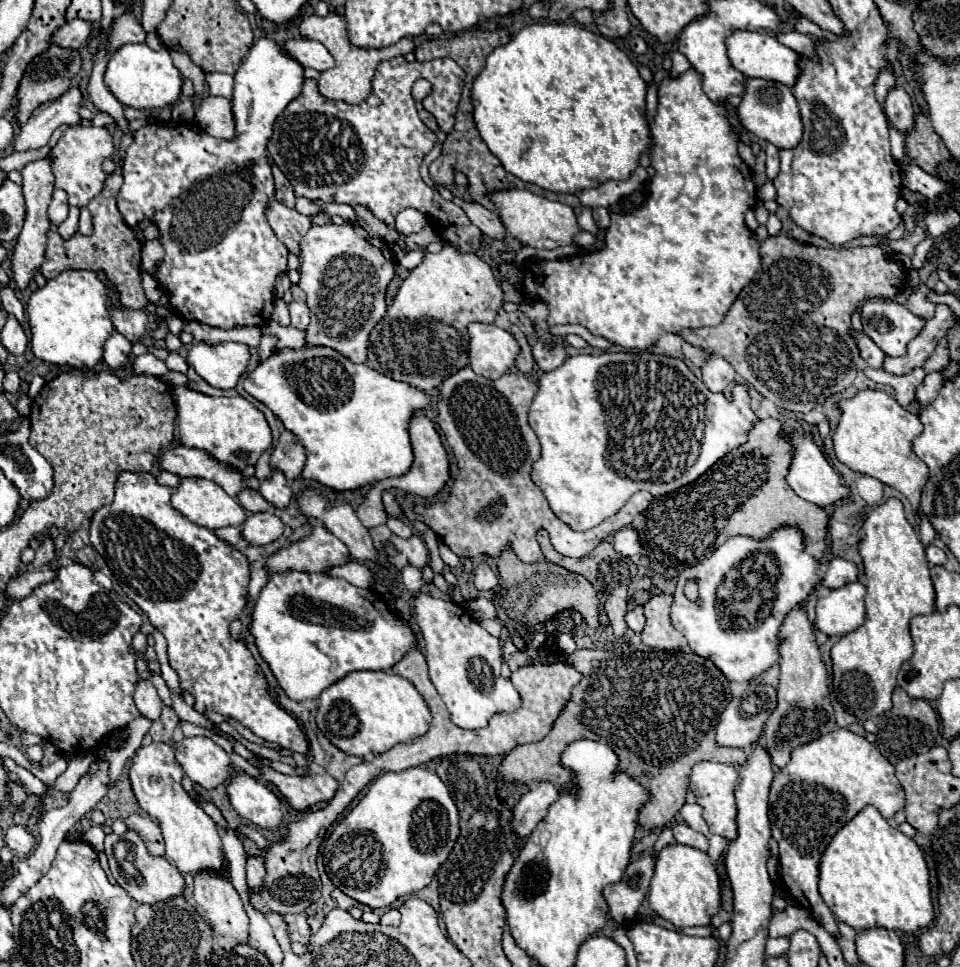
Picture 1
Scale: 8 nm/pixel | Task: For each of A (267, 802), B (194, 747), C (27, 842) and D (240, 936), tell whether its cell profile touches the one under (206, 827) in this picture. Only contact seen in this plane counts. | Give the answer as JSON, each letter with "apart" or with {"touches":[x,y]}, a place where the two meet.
{"A":"apart","B":{"touches":[176,759]},"C":"apart","D":{"touches":[212,873]}}

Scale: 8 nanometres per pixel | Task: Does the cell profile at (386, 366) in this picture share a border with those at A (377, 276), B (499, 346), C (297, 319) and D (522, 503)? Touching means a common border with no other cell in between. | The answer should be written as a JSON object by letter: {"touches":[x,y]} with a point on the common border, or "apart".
{"A":{"touches":[371,332]},"B":{"touches":[469,336]},"C":"apart","D":{"touches":[451,375]}}

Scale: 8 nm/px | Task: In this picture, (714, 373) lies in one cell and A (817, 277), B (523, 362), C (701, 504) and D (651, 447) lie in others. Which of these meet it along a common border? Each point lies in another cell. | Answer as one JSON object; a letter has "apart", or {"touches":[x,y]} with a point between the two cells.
{"A":{"touches":[727,361]},"B":"apart","C":"apart","D":{"touches":[708,387]}}

